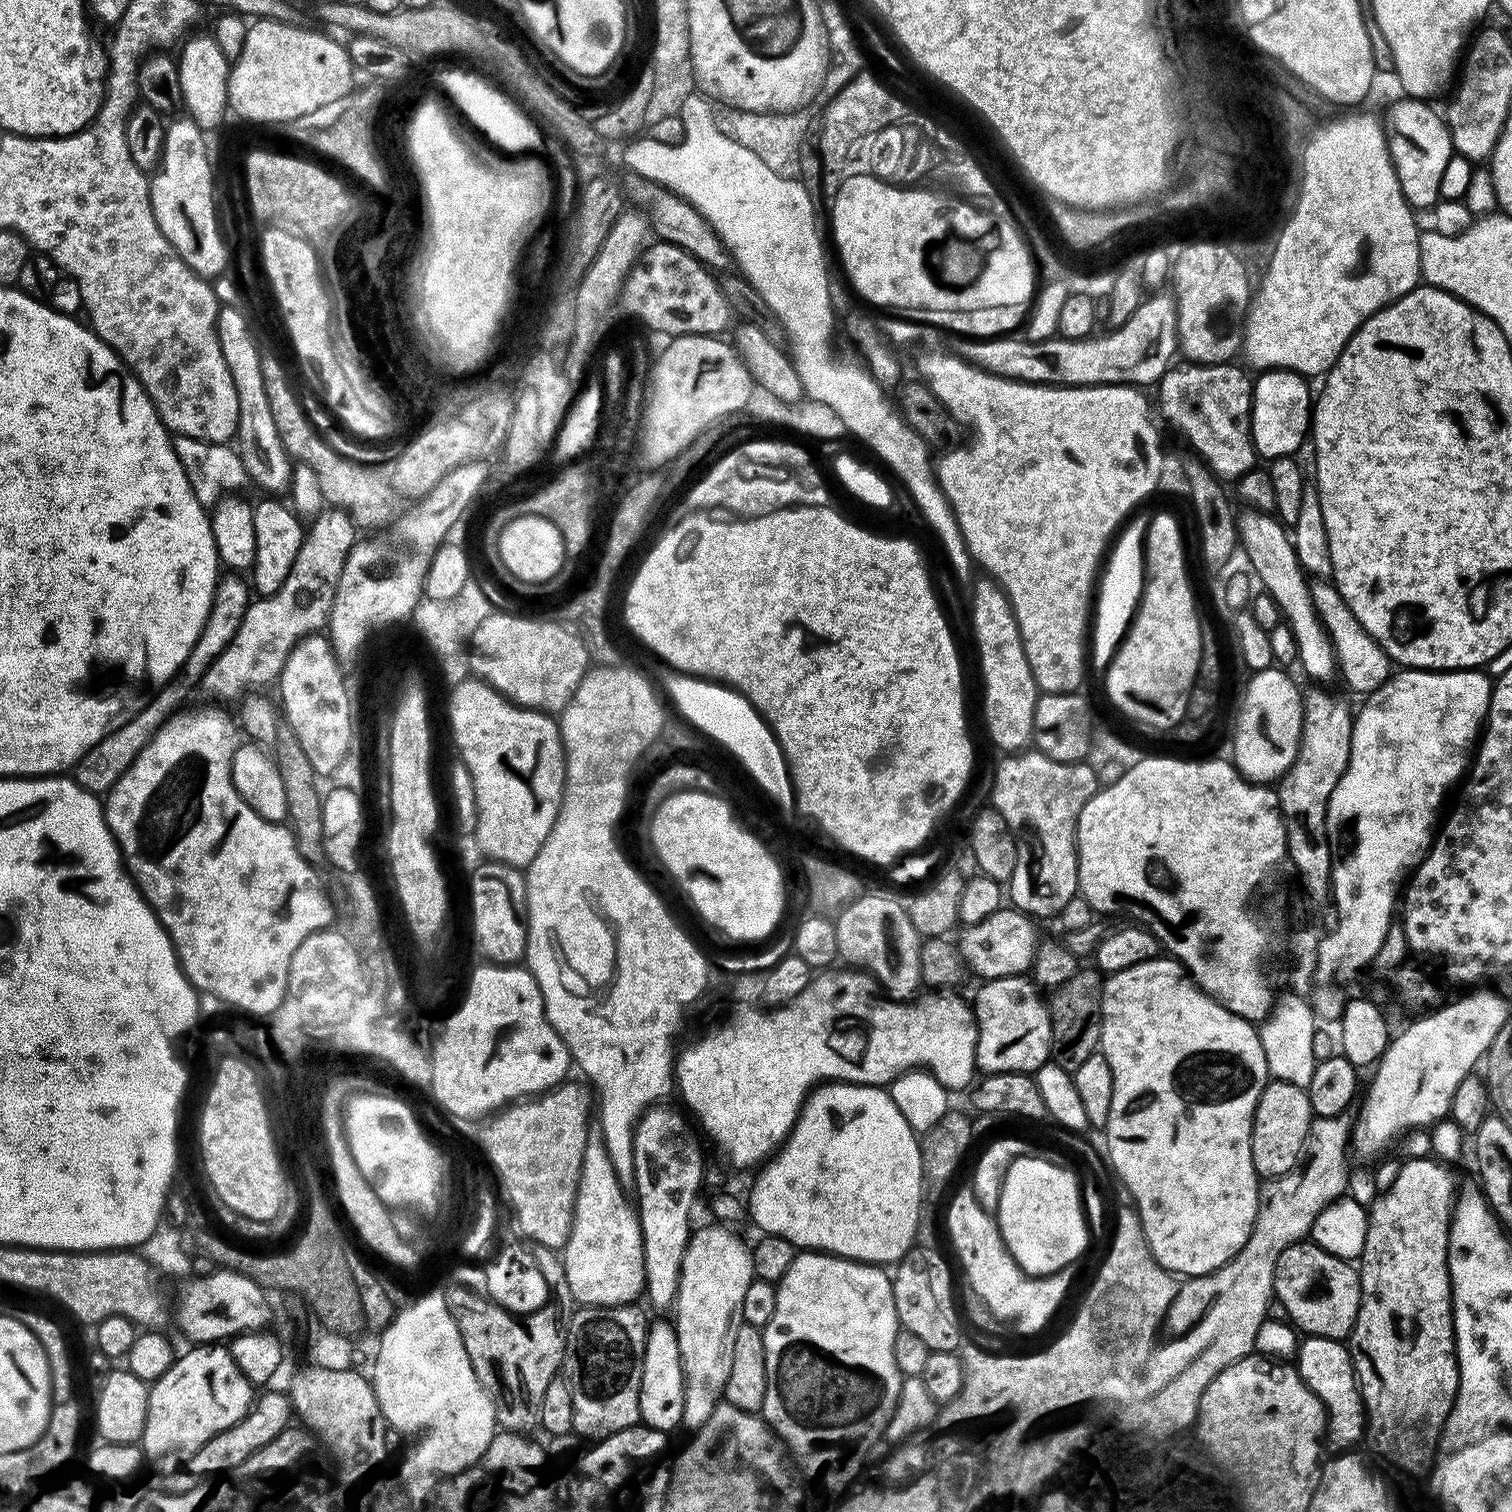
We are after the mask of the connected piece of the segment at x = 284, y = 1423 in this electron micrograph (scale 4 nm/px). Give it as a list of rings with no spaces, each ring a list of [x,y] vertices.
[[[282,1391],[268,1392],[257,1399],[247,1416],[234,1426],[222,1430],[206,1446],[202,1446],[189,1458],[186,1470],[177,1470],[167,1477],[169,1493],[181,1494],[191,1492],[197,1487],[196,1476],[216,1476],[219,1472],[231,1473],[247,1462],[260,1448],[265,1448],[278,1434],[289,1431],[288,1424],[294,1420],[294,1411],[289,1397]]]

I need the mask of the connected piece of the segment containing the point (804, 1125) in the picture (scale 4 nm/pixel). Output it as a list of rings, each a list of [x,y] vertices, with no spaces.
[[[825,1082],[813,1088],[788,1139],[756,1174],[752,1193],[746,1197],[751,1223],[756,1223],[761,1233],[781,1236],[797,1249],[892,1266],[917,1243],[920,1203],[926,1193],[920,1142],[883,1087]]]

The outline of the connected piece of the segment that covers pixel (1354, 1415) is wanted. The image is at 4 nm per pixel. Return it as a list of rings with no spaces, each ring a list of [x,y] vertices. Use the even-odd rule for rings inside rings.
[[[1305,1335],[1296,1350],[1294,1367],[1300,1373],[1302,1382],[1317,1396],[1320,1405],[1324,1407],[1331,1443],[1344,1448],[1340,1450],[1354,1449],[1352,1447],[1364,1436],[1364,1428],[1366,1432],[1366,1413],[1347,1343],[1321,1336]]]

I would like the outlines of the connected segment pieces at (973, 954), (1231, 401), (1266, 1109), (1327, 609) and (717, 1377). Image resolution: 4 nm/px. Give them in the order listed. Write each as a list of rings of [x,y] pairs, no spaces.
[[[1001,906],[997,912],[990,914],[990,918],[961,927],[960,937],[955,937],[954,943],[967,971],[981,976],[981,981],[1022,976],[1031,969],[1036,960],[1036,950],[1042,943],[1042,937],[1036,933],[1036,924],[1033,917],[1019,912],[1017,908]]]
[[[1232,362],[1182,364],[1181,368],[1169,368],[1168,373],[1160,379],[1160,410],[1188,439],[1189,446],[1197,452],[1195,455],[1210,471],[1225,481],[1239,481],[1258,464],[1256,447],[1252,441],[1253,377],[1235,368],[1236,364]]]
[[[1273,1079],[1258,1098],[1252,1119],[1252,1157],[1254,1170],[1261,1178],[1279,1178],[1291,1172],[1302,1159],[1314,1113],[1305,1089]]]
[[[1320,578],[1311,585],[1312,601],[1324,629],[1332,639],[1332,646],[1336,650],[1336,667],[1338,676],[1344,679],[1344,684],[1352,692],[1357,692],[1360,698],[1367,698],[1372,692],[1378,690],[1394,672],[1394,661],[1391,656],[1384,653],[1384,647],[1372,637],[1354,618],[1354,610],[1342,598],[1336,589],[1335,583]]]
[[[712,1222],[709,1228],[697,1227],[688,1239],[686,1254],[680,1267],[680,1281],[676,1291],[674,1327],[678,1338],[680,1361],[684,1371],[684,1419],[683,1427],[698,1430],[710,1418],[717,1404],[721,1403],[726,1378],[730,1378],[730,1365],[734,1363],[734,1334],[741,1326],[742,1298],[754,1278],[753,1253],[735,1236],[731,1227]]]

